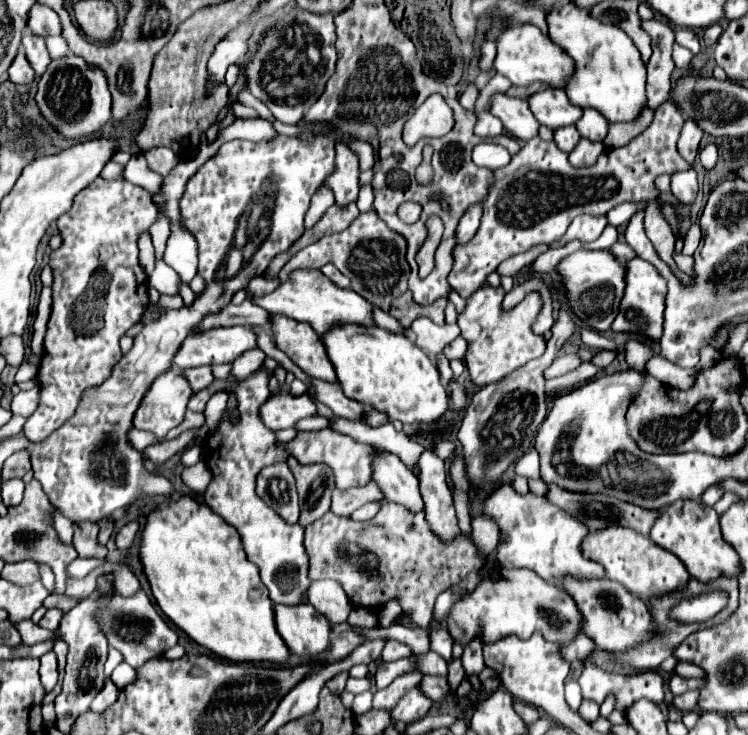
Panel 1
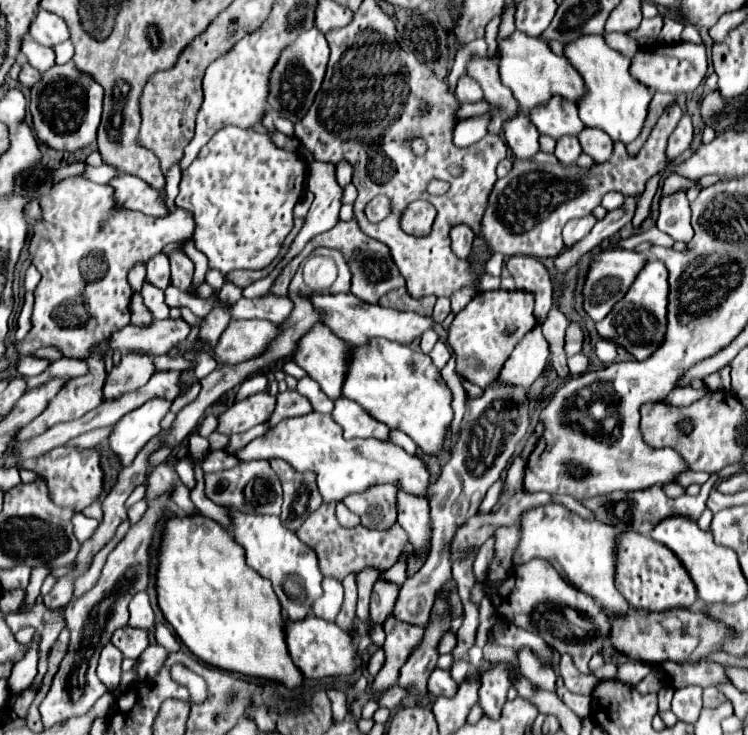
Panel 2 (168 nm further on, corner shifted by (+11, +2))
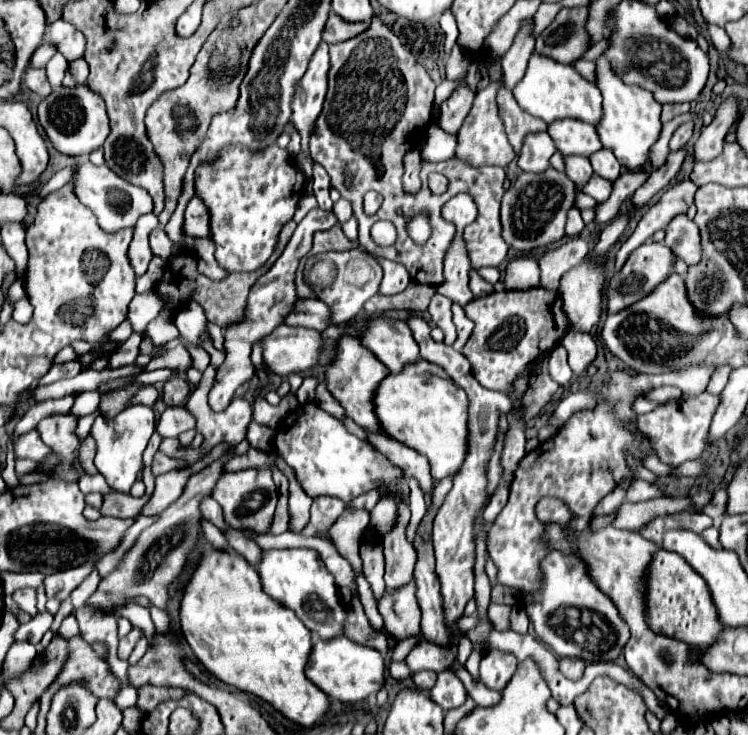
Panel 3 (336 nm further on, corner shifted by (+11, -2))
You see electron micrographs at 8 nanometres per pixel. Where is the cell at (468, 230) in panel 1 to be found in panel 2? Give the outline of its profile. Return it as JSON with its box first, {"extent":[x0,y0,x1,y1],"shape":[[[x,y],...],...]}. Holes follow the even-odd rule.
{"extent":[450,224,474,260],"shape":[[[464,224],[454,226],[454,228],[450,230],[450,240],[452,240],[452,244],[450,244],[452,252],[454,252],[458,258],[466,260],[466,258],[470,256],[472,240],[474,240],[474,232],[470,230],[470,226],[464,226]]]}

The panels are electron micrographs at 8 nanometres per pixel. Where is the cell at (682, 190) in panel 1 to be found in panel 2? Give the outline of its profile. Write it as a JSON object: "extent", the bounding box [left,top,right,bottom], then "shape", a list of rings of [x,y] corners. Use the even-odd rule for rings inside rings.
{"extent":[656,190,694,244],"shape":[[[684,190],[662,198],[656,226],[676,242],[688,244],[692,240],[694,230],[690,226],[690,204]]]}

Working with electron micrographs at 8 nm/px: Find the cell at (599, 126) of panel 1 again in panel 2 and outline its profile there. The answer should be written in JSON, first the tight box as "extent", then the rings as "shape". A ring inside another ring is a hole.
{"extent":[578,128,614,164],"shape":[[[584,128],[584,132],[580,132],[578,136],[584,154],[592,156],[594,162],[602,164],[608,162],[608,156],[612,156],[612,148],[614,142],[612,138],[608,138],[608,134],[604,134],[602,130],[594,130],[594,128]]]}

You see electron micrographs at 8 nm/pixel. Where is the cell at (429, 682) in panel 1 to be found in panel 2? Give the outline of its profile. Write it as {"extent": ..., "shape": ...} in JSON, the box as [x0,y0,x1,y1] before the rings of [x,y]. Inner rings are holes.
{"extent":[428,668,458,696],"shape":[[[436,668],[428,680],[428,692],[432,696],[454,696],[458,690],[458,682],[454,682],[454,678],[450,676],[450,672]]]}

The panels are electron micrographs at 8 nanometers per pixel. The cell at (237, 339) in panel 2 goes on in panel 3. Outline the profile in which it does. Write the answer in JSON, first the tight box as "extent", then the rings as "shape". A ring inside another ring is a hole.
{"extent":[260,326,322,376],"shape":[[[278,326],[272,334],[260,340],[262,356],[268,366],[278,376],[288,376],[292,372],[304,372],[316,364],[318,352],[322,348],[322,338],[318,330]]]}

